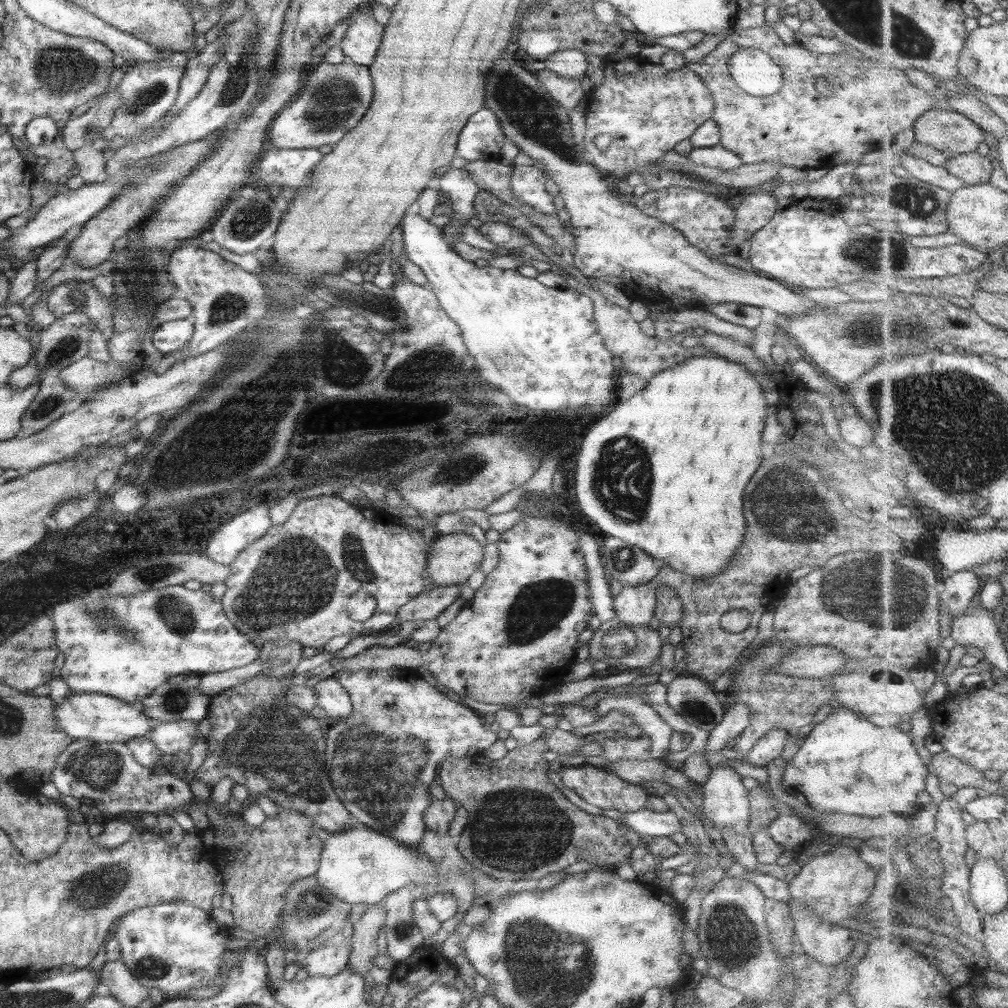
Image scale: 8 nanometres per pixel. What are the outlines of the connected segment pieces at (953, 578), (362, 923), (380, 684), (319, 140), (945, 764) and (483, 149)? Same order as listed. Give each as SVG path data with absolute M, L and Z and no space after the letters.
M961 571L945 575L942 578L944 591L941 593L949 616L952 621L955 617L969 612L970 602L981 592L985 581L975 571Z
M383 904L367 905L360 916L359 920L352 924L346 966L349 971L369 982L368 973L374 967L372 960L379 954L375 943L377 932L385 922Z
M341 669L331 672L331 675L347 692L352 706L345 720L324 728L324 763L331 776L331 788L353 822L419 852L419 840L425 832L423 811L431 802L427 789L435 779L436 764L449 757L463 758L471 748L481 753L500 735L487 729L484 719L476 711L462 702L449 700L443 692L411 671L361 669L355 672Z
M349 61L313 64L307 68L299 92L274 116L267 129L266 140L279 150L334 145L361 120L371 99L372 80L367 67Z
M943 750L935 753L930 758L929 770L934 773L939 782L946 782L956 785L959 789L965 787L977 787L989 790L991 795L1001 794L1001 783L985 778L982 770L977 770L970 764L961 762L956 756Z
M483 107L472 114L459 131L455 156L467 162L498 161L500 148L505 140L495 113Z

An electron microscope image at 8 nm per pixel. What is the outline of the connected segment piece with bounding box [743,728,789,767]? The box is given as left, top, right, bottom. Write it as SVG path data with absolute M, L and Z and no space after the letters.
M772 728L758 738L758 741L747 753L746 760L743 761L748 765L765 767L770 761L779 757L787 738L789 738L788 731Z

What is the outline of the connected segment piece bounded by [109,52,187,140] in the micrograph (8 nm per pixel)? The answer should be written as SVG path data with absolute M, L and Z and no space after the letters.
M173 52L168 59L162 59L161 62L136 62L131 66L116 85L119 104L109 123L111 135L133 140L159 120L177 98L178 80L186 62L183 52Z

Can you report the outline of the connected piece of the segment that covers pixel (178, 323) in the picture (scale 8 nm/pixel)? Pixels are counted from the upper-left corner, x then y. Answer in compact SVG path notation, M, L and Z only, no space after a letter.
M190 318L162 322L152 332L152 347L159 353L168 354L183 349L192 335Z

